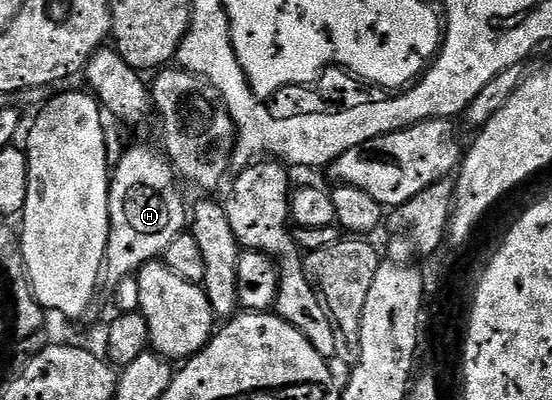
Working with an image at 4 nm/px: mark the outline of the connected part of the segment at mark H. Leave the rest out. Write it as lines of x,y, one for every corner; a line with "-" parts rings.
165,68
151,82
151,106
162,118
161,142
169,153
169,162
161,150
153,146
133,146
121,159
116,159
115,169
109,183
109,239
105,249
103,278
110,287
117,286
119,280
136,275
148,262
160,259
165,250
175,240
175,236
186,233
187,206
181,199
181,190
177,187
177,174
173,166
185,178
205,181
205,186
213,190
221,182
221,177
231,170
233,148
238,139
237,126
223,105
223,99
217,93
217,87
206,82
199,74
192,74
184,68

